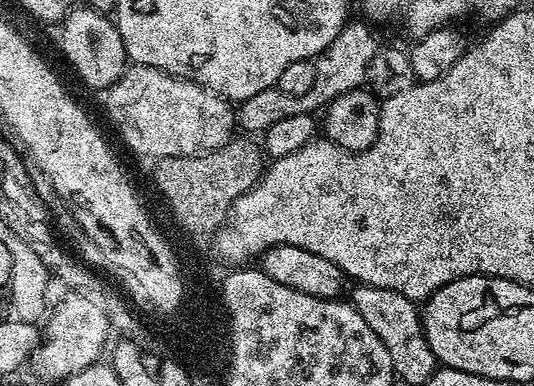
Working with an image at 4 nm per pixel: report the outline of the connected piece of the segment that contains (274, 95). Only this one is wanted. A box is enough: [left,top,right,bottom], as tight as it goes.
[236,22,380,134]

